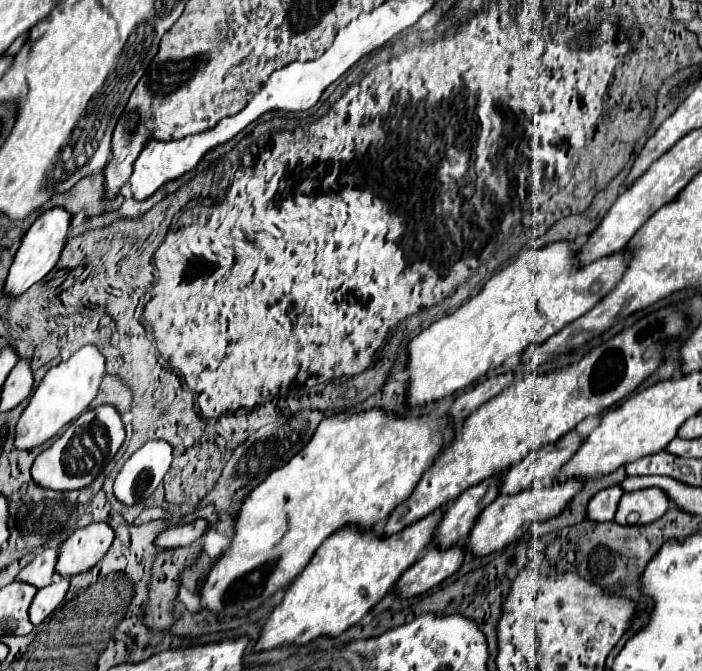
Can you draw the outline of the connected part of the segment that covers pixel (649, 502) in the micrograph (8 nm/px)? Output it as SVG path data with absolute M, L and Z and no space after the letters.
M662 488L626 492L618 504L618 512L614 520L618 524L628 524L626 516L630 512L638 512L640 514L638 524L650 524L652 520L658 520L660 516L664 516L668 506L670 506L670 498Z

